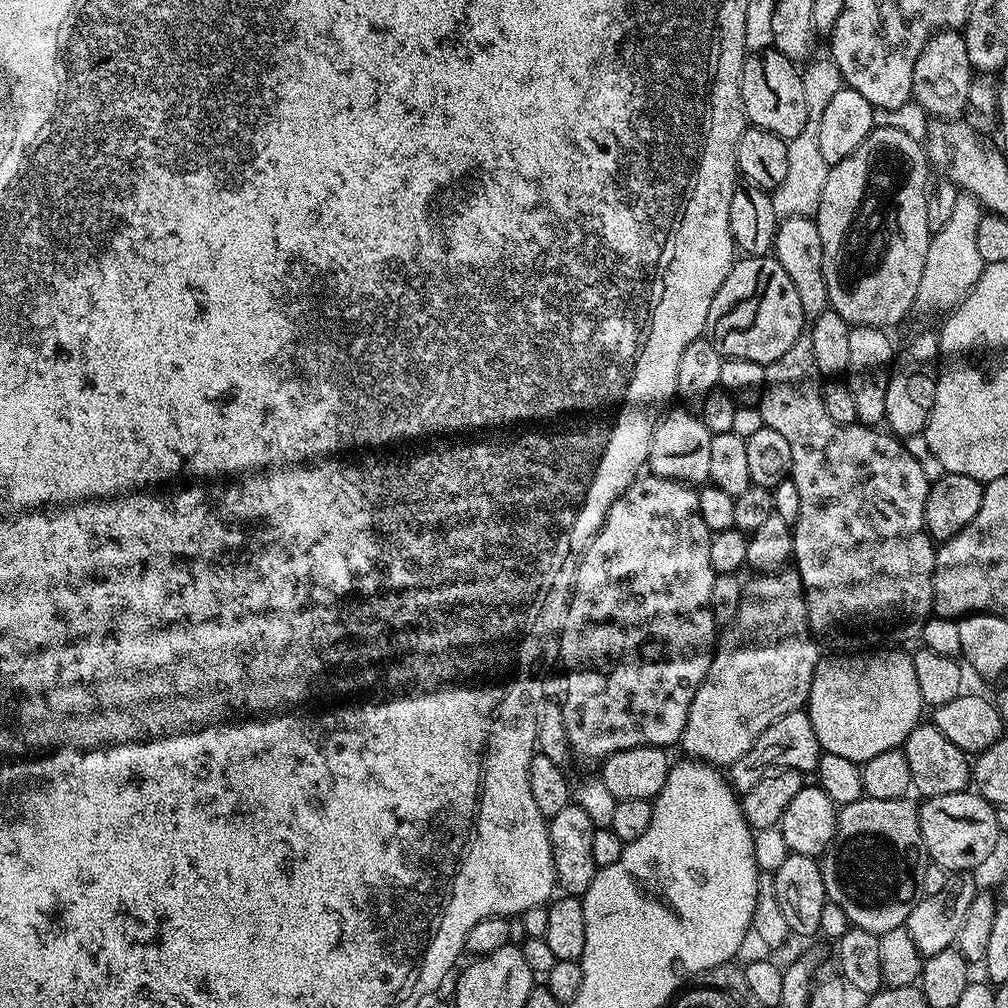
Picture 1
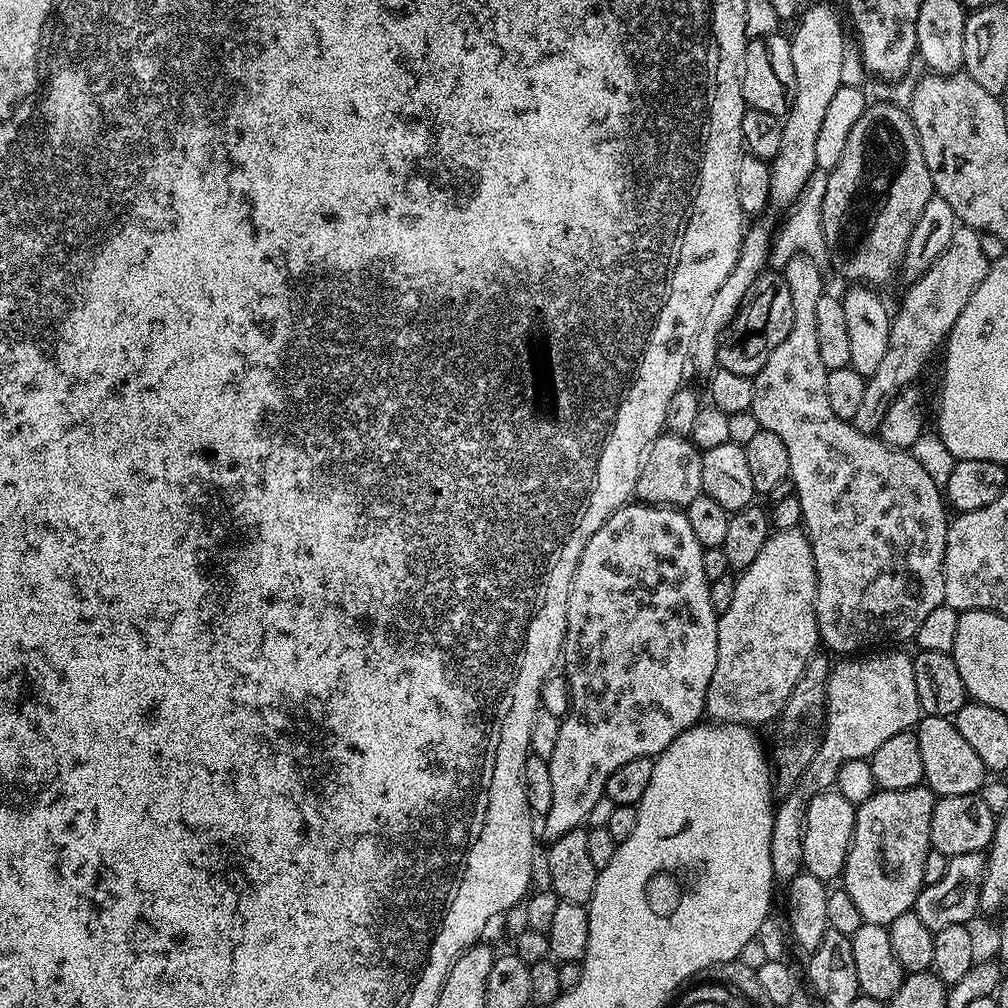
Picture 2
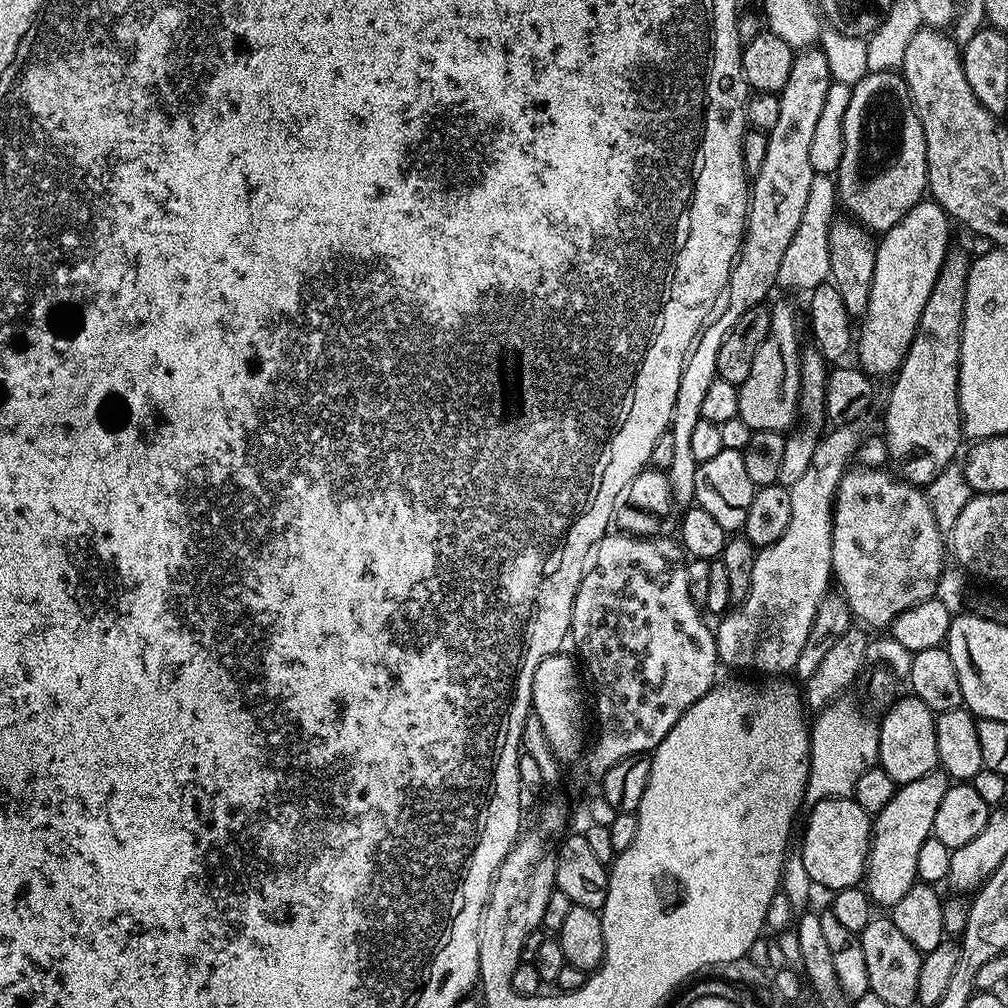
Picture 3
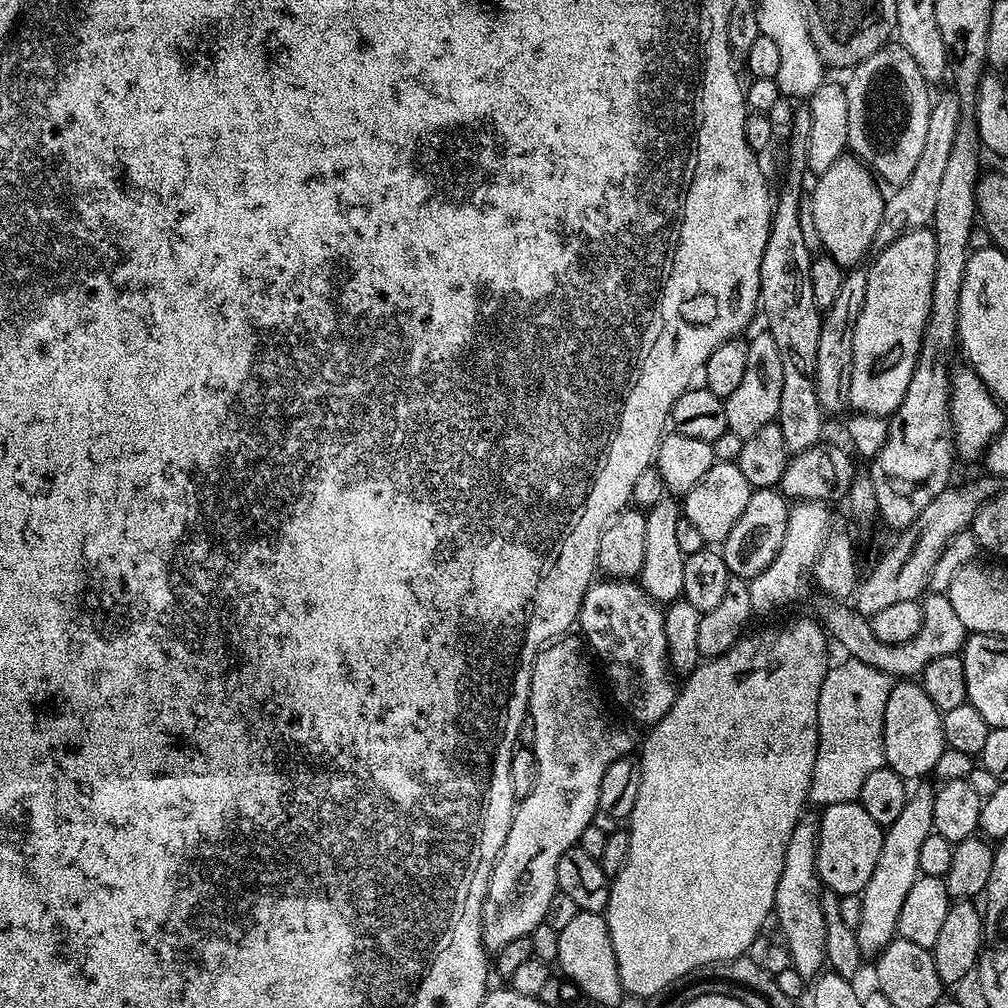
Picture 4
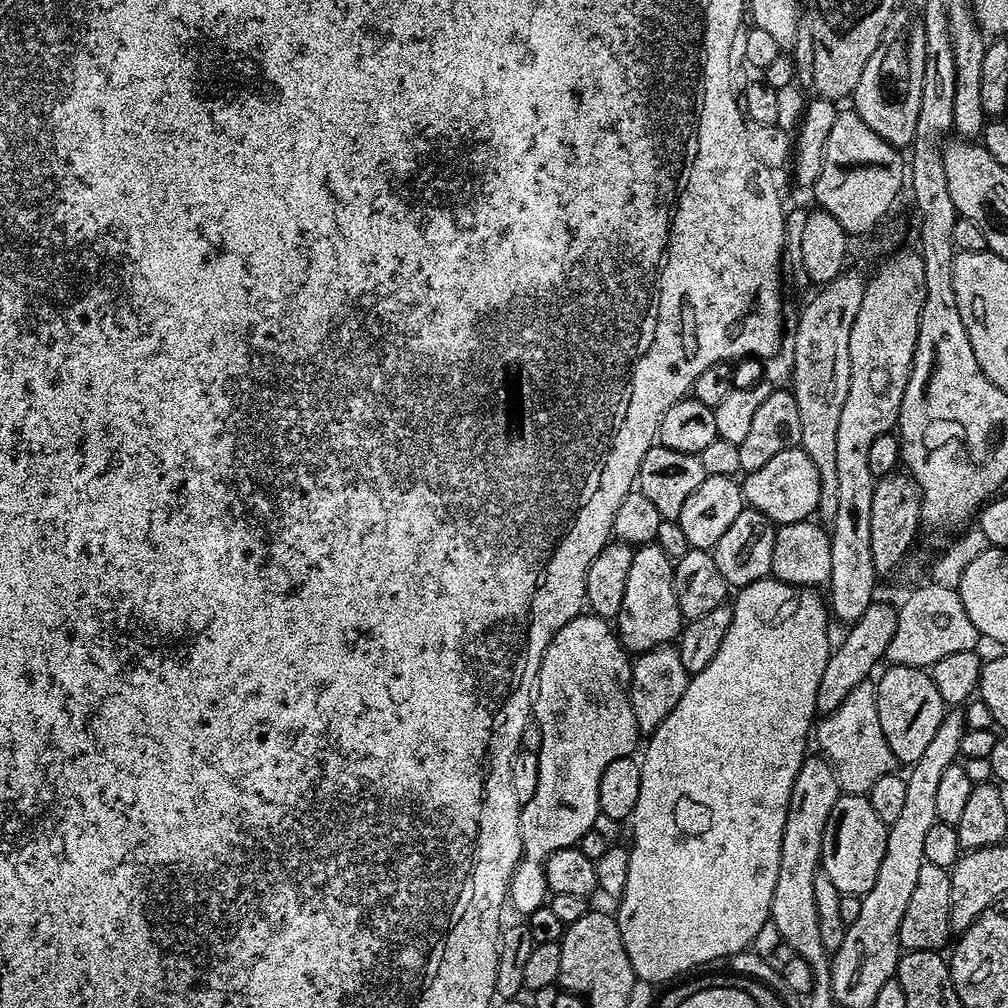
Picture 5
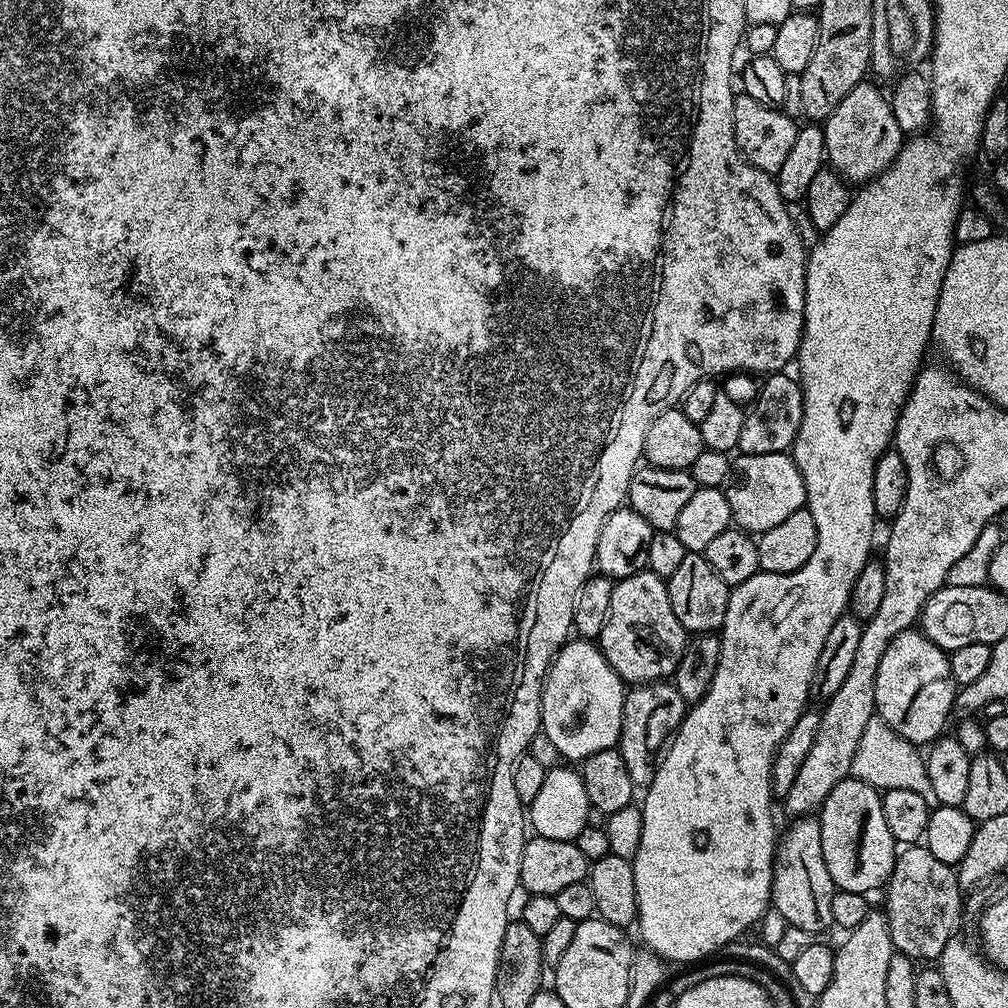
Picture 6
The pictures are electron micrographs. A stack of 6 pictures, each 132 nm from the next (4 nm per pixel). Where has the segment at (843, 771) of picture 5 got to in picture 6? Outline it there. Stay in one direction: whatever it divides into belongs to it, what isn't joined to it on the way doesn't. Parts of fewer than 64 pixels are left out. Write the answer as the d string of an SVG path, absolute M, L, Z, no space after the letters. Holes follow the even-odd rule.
M874 718L866 726L866 730L862 734L862 742L858 742L858 750L854 754L851 775L877 790L914 790L918 794L922 794L922 798L926 798L929 809L933 810L940 806L934 790L930 790L930 778L926 774L921 749L898 735L885 720Z

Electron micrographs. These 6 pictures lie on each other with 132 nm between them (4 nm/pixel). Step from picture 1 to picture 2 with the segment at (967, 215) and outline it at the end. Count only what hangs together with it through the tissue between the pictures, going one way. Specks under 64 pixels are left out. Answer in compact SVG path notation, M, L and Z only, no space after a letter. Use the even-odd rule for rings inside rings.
M958 226L954 230L954 234L950 234L950 242L946 242L946 250L942 250L938 254L938 258L934 258L931 265L926 269L917 280L911 281L907 286L908 293L904 296L904 301L900 304L900 309L895 309L892 316L892 325L890 326L890 342L886 342L886 355L882 358L881 365L872 376L867 377L862 394L862 402L858 406L858 414L854 414L851 423L855 424L858 430L863 432L879 433L880 423L886 414L886 410L890 406L890 402L895 400L896 395L909 387L913 383L912 380L919 374L924 366L924 362L931 356L932 351L936 347L943 345L948 339L948 331L954 326L954 322L958 322L958 314L962 314L962 310L966 306L966 302L970 302L970 294L974 294L974 290L978 290L978 286L982 282L982 278L986 278L988 273L989 261L985 254L982 254L980 245L981 233L976 229L967 226Z

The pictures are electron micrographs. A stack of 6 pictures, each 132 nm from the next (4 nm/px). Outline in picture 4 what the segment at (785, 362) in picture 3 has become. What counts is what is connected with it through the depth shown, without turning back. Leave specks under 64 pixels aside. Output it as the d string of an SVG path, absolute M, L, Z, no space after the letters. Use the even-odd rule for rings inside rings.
M761 330L753 340L747 341L747 346L746 371L742 373L742 383L738 385L738 390L734 390L734 394L723 401L728 431L738 434L738 438L743 440L777 419L783 384L782 354L771 334Z

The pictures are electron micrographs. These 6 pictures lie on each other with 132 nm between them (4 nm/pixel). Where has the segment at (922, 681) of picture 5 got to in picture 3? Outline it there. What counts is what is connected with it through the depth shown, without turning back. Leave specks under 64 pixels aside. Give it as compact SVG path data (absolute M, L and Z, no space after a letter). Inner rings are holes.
M905 694L884 717L879 717L880 759L878 767L886 770L897 786L914 782L922 774L930 774L938 768L938 746L936 745L936 718L917 696Z

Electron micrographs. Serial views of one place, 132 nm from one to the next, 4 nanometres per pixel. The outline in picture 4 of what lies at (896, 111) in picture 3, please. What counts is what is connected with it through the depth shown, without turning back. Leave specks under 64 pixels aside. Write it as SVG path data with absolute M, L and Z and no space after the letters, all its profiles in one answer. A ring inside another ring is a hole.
M889 42L879 48L870 58L851 69L849 76L852 77L846 80L846 87L850 102L848 148L851 155L857 156L885 185L902 185L913 173L921 157L922 146L925 145L933 105L933 101L928 98L929 81L924 79L922 70L918 70L918 62L914 62L910 50L906 50L899 42Z

